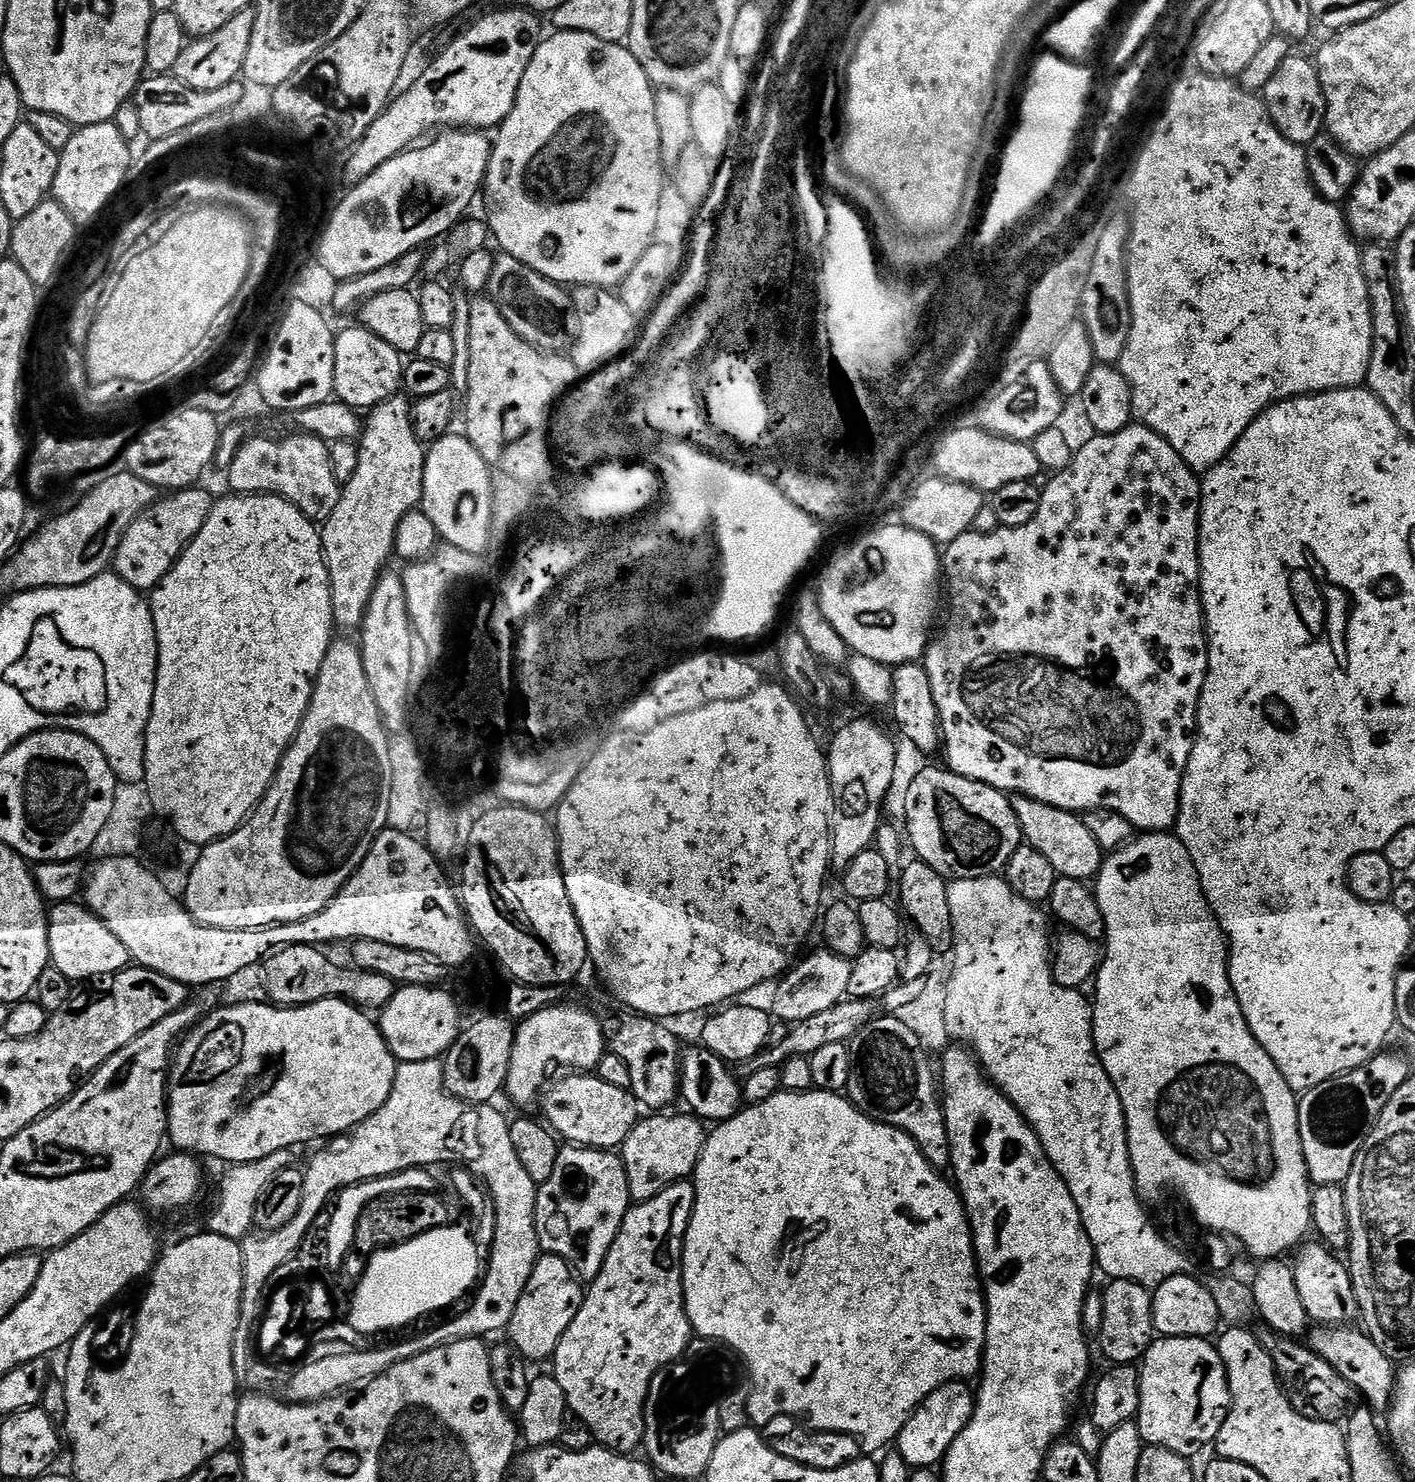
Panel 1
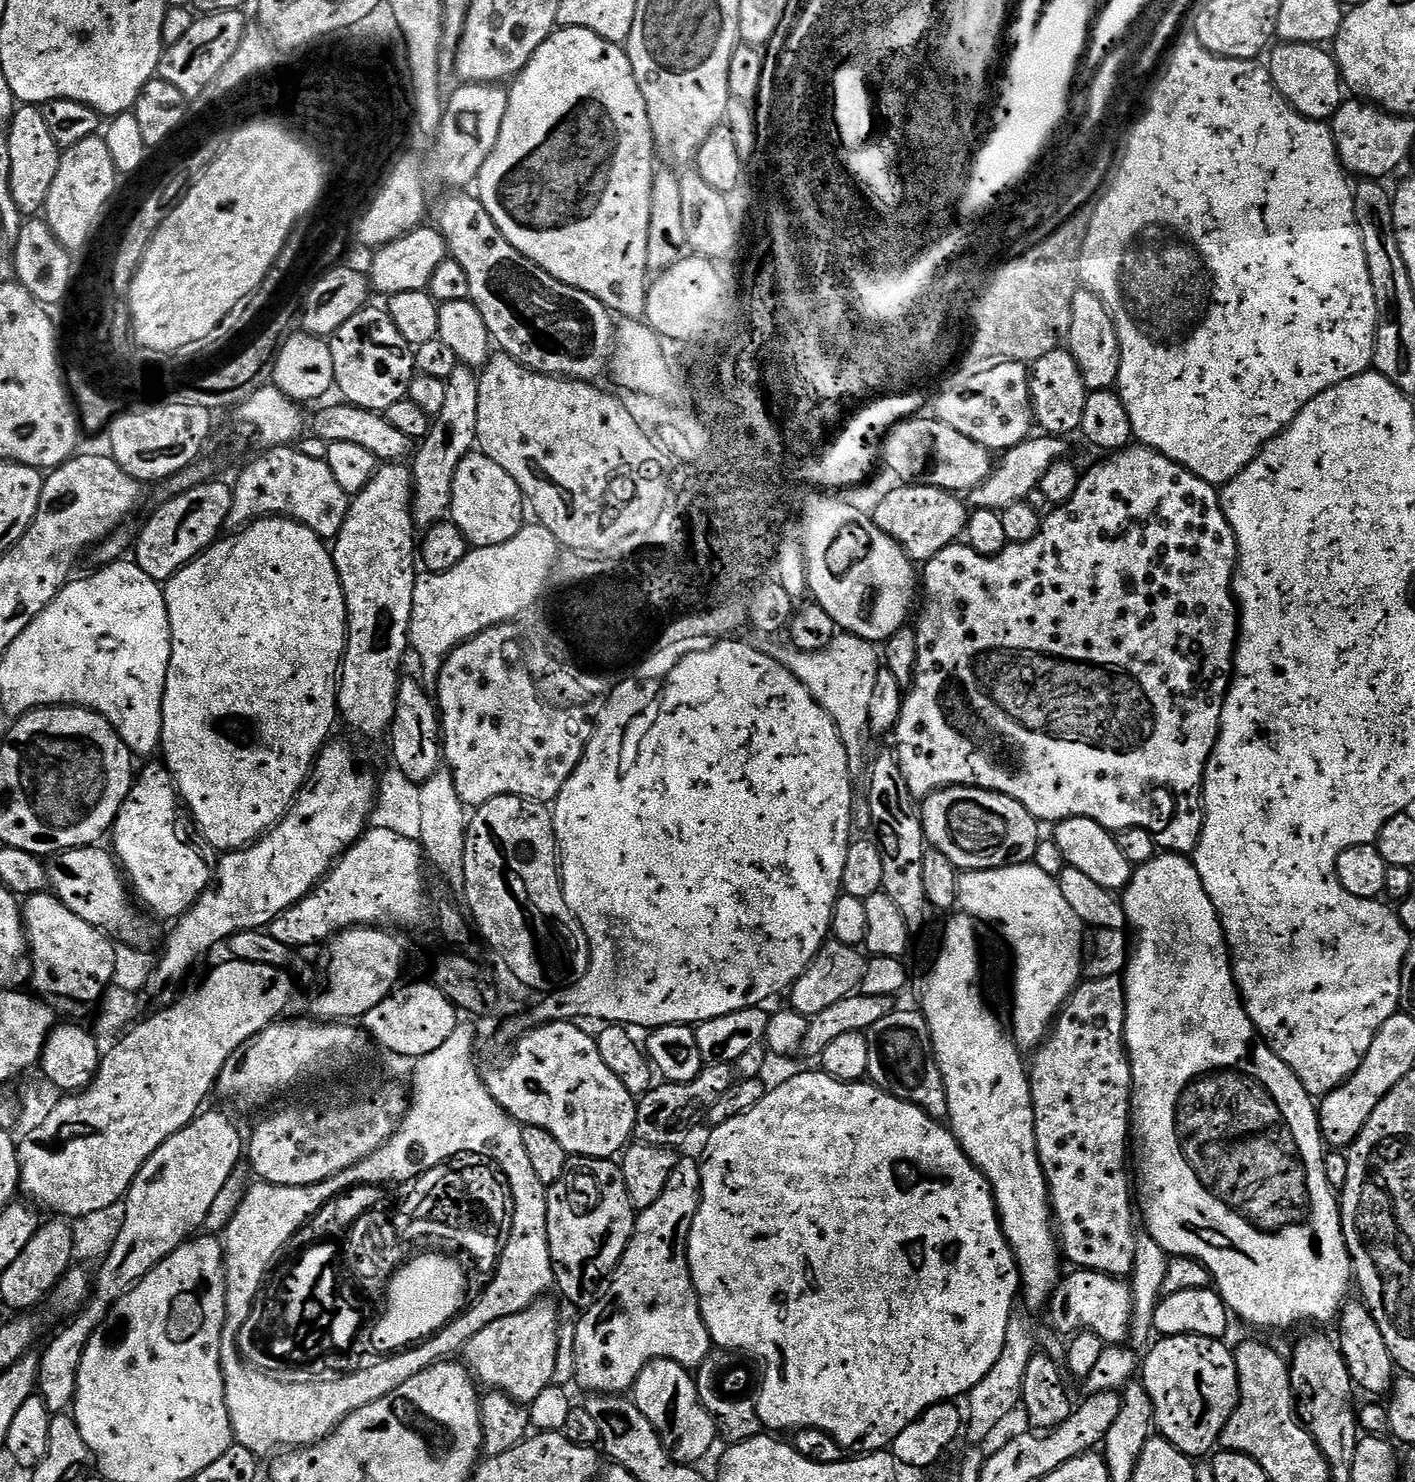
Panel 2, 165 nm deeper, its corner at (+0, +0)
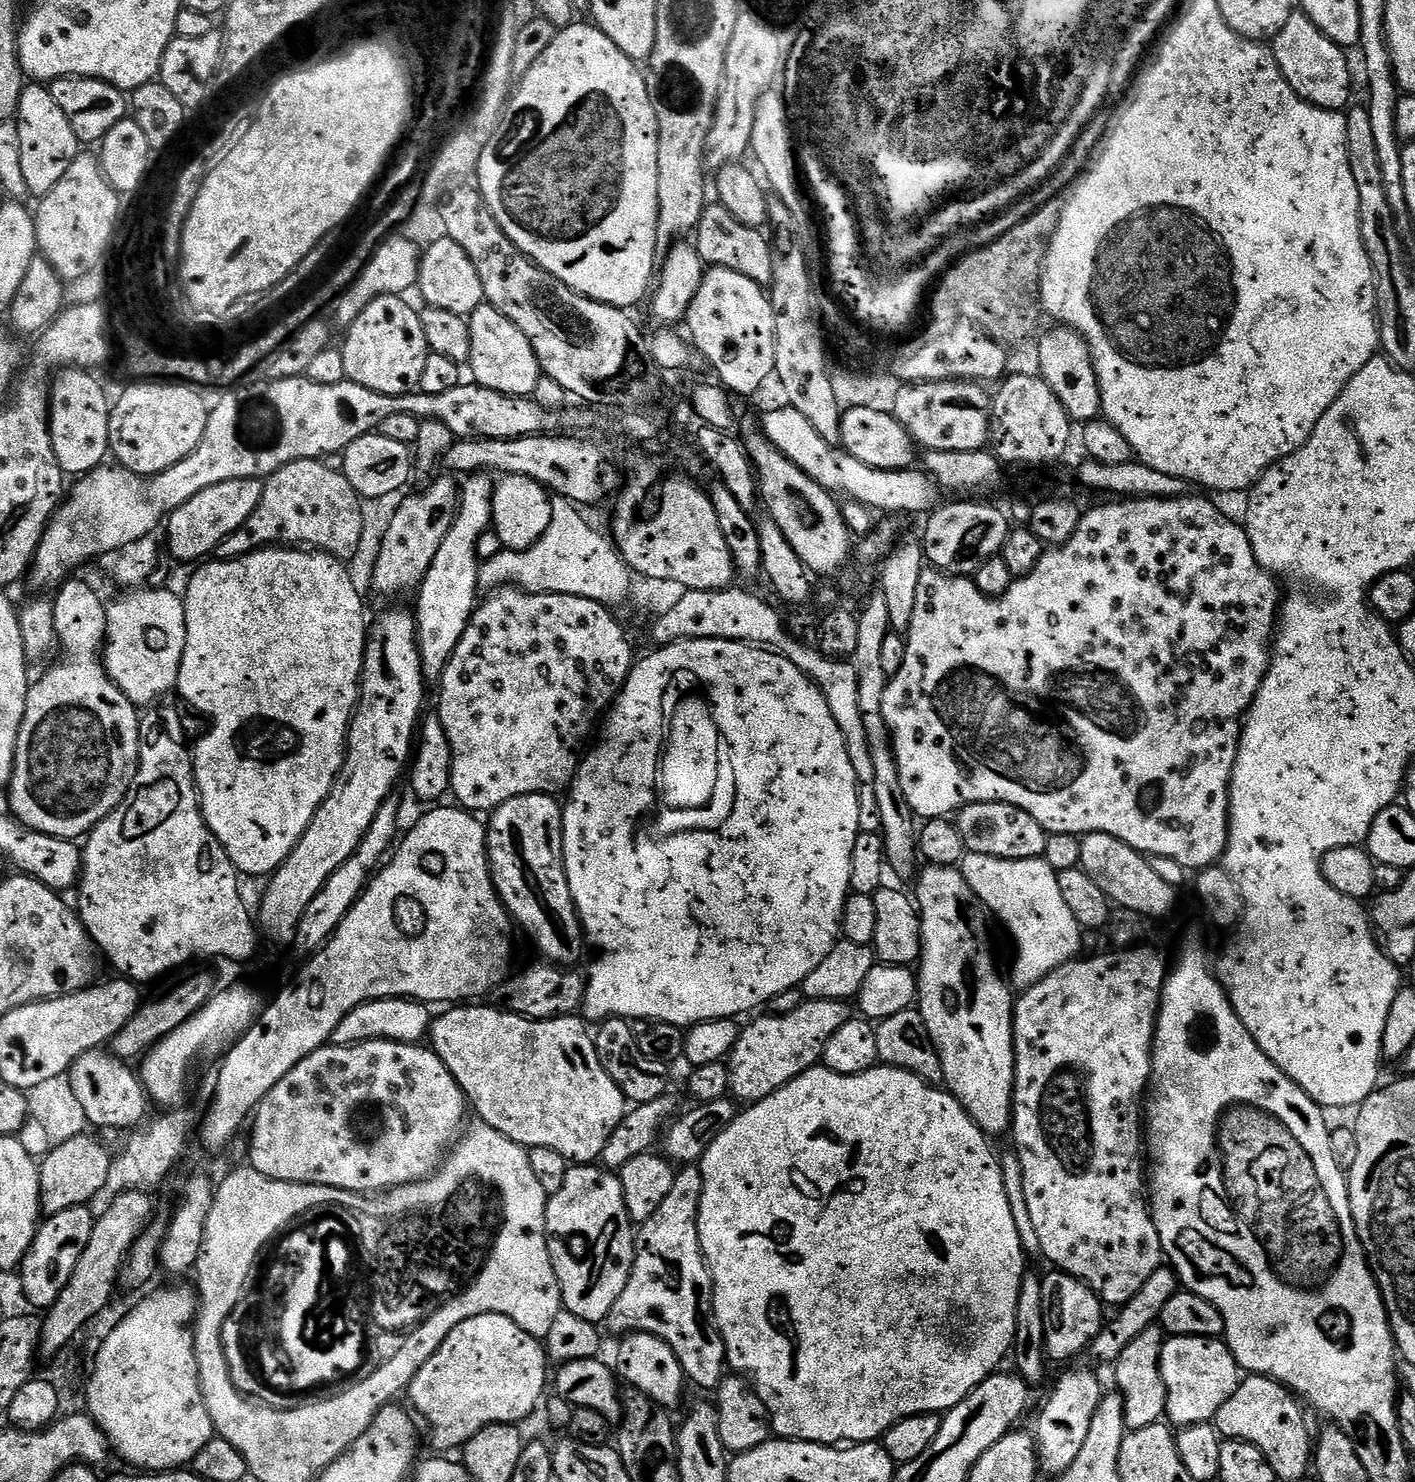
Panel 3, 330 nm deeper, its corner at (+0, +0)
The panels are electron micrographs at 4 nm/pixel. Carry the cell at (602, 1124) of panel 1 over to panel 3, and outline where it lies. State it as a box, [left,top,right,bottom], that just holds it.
[430,1006,626,1166]

